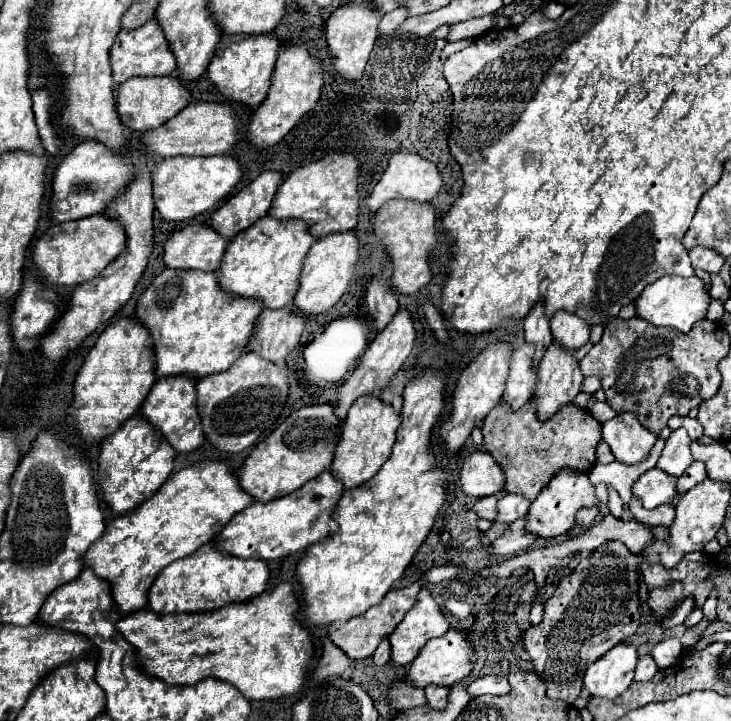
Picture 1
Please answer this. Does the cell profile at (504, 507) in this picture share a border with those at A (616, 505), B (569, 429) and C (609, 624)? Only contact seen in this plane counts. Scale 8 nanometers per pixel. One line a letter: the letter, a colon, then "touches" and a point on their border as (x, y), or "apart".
A: apart
B: touches (519, 495)
C: apart

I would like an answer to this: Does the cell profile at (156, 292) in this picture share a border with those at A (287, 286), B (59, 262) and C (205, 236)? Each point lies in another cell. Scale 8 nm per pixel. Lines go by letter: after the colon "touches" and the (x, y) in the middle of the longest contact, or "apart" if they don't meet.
A: touches (237, 294)
B: apart
C: touches (191, 269)

